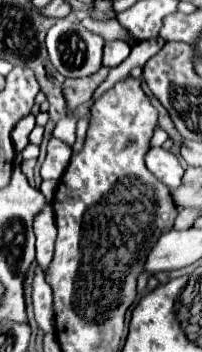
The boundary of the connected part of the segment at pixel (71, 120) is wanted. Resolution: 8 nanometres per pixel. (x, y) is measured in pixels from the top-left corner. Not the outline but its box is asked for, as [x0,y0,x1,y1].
[51,112,77,148]

